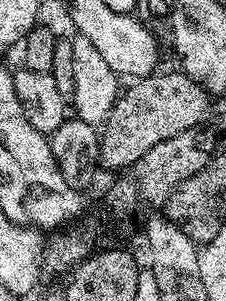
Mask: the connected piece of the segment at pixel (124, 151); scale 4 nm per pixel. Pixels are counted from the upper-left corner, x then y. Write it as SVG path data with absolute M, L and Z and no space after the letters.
M175 70L176 72L157 71L151 76L142 76L131 81L132 84L123 89L116 97L116 105L110 110L107 120L102 125L100 132L100 163L106 169L108 168L124 168L124 170L131 169L134 162L138 162L138 158L142 158L142 154L146 154L146 150L150 150L154 146L158 146L158 142L166 142L166 138L174 138L174 134L182 134L182 130L190 130L194 126L198 126L205 120L210 111L210 94L204 89L197 80L191 80L189 76L182 70Z

